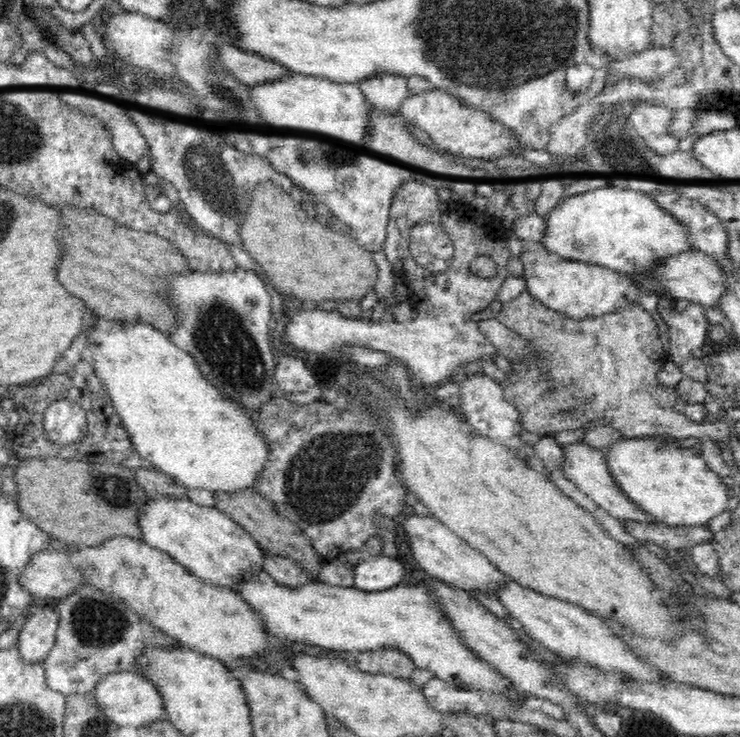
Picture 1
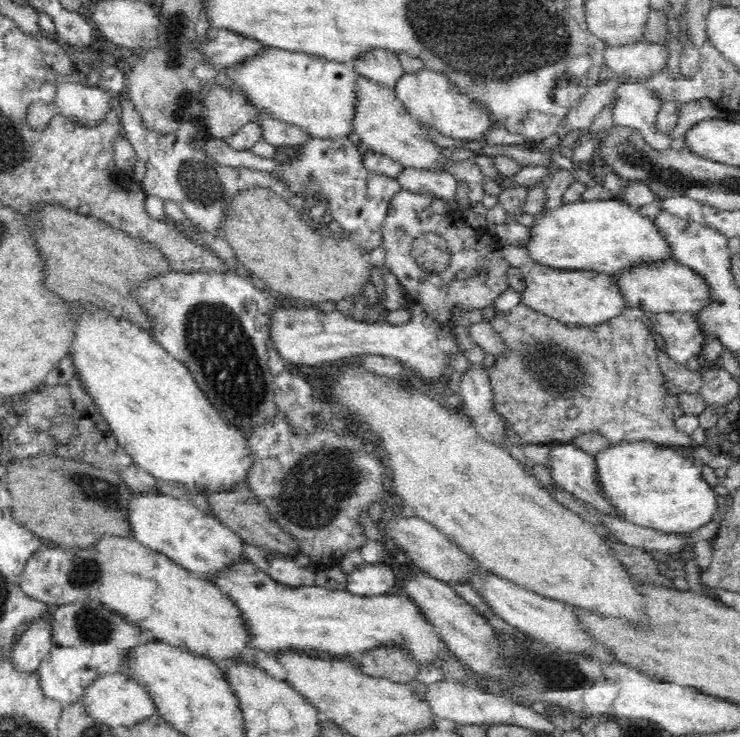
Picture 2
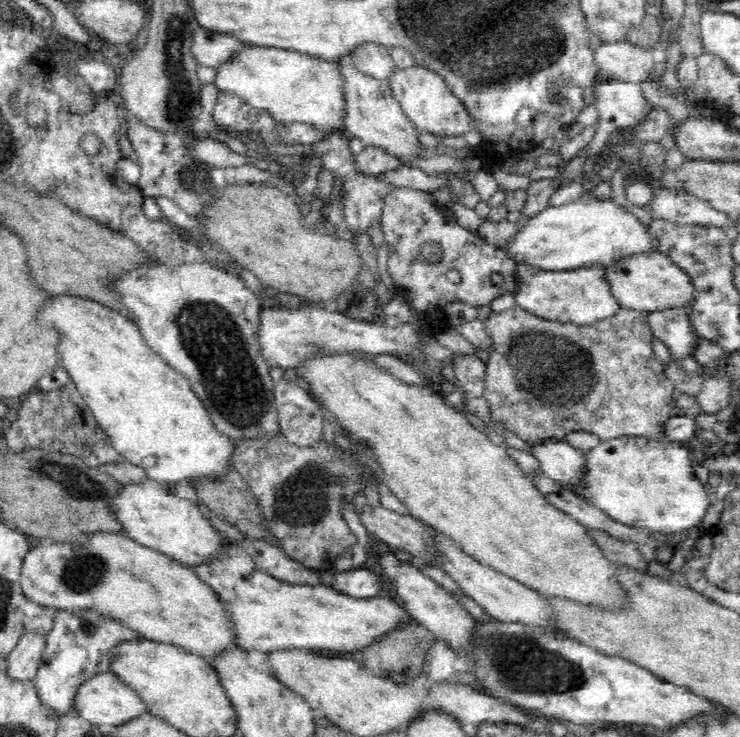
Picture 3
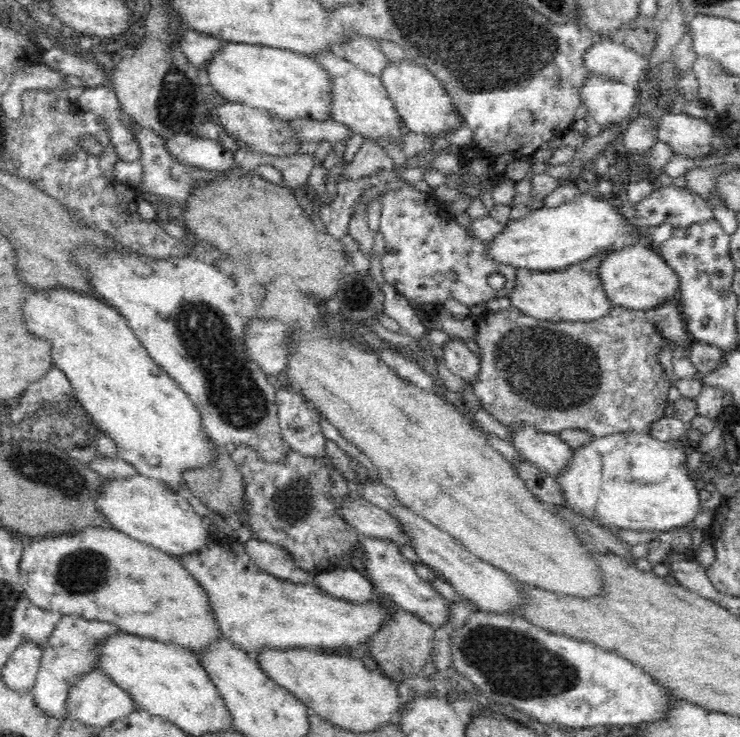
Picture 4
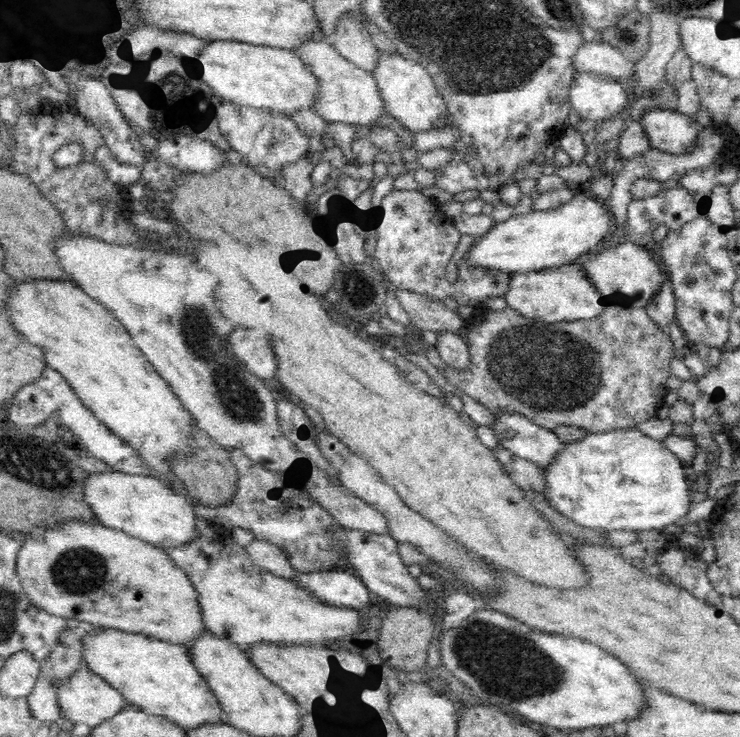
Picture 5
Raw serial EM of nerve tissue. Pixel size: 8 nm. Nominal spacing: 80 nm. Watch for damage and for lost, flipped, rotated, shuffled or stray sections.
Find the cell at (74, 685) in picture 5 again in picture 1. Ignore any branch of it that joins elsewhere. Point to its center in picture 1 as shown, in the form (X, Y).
(130, 698)

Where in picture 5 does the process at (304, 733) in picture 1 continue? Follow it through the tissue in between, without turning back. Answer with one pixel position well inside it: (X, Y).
(254, 705)

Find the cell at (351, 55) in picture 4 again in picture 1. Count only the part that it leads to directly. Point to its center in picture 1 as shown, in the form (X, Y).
(385, 92)

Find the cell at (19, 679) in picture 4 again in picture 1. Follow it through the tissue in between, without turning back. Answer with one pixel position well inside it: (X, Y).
(37, 639)

